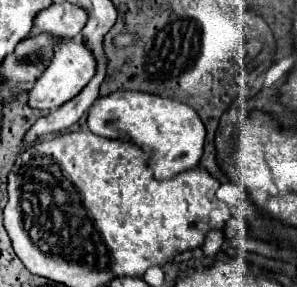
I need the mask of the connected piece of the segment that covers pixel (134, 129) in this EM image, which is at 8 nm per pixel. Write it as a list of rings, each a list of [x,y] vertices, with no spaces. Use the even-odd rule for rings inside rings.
[[[116,91],[94,101],[88,109],[88,129],[94,135],[108,139],[124,139],[150,147],[148,164],[156,173],[156,179],[170,179],[180,171],[192,169],[200,163],[206,129],[198,113],[174,99],[166,99],[140,91]]]

